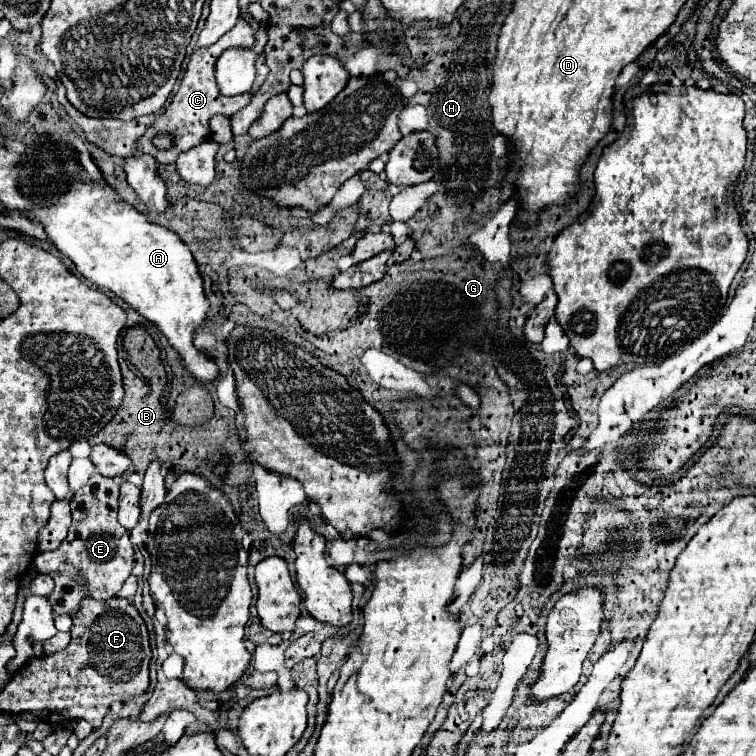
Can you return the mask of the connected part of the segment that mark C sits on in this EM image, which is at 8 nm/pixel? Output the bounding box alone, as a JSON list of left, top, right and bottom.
[137,21,255,163]

